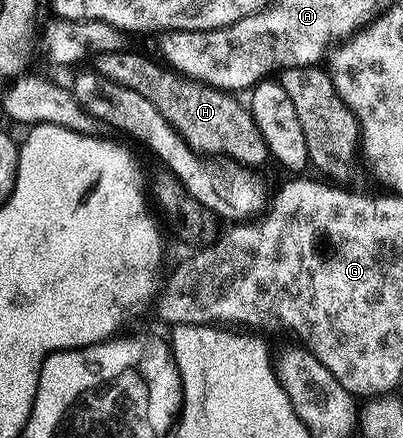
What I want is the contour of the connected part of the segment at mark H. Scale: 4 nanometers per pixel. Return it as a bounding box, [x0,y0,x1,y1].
[94,50,269,166]

